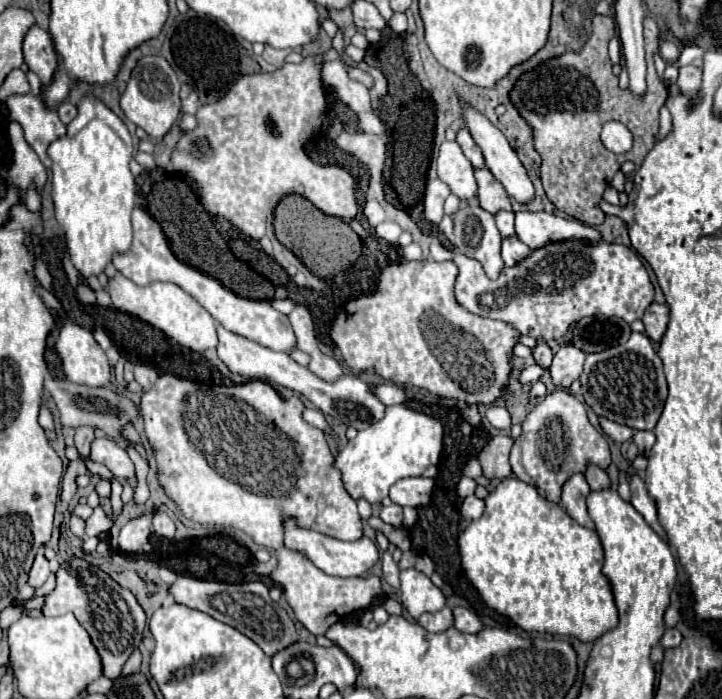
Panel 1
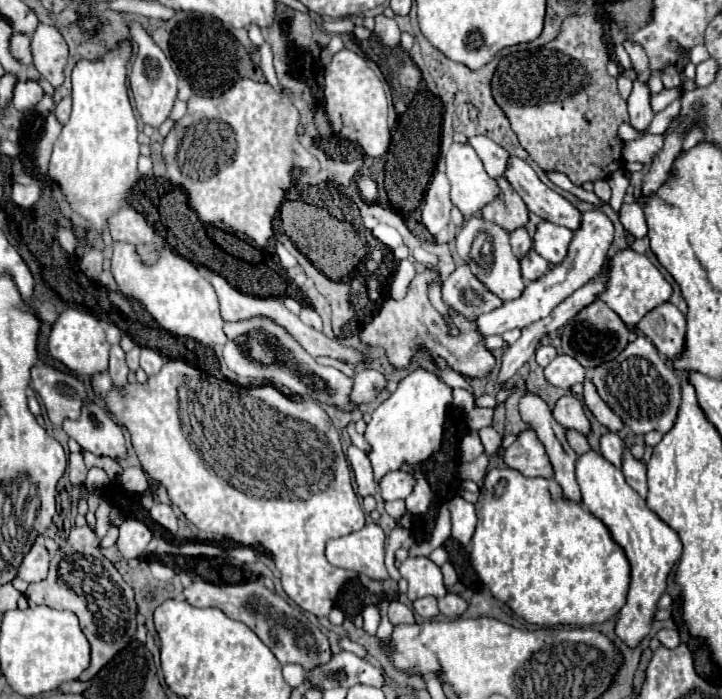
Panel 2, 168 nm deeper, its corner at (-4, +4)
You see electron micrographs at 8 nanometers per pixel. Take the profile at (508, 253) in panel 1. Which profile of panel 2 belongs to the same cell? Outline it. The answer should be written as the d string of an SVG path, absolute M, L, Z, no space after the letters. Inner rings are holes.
M530 249L530 251L520 259L520 267L522 267L524 279L534 281L534 279L542 277L542 275L548 271L550 263L548 263L546 259L542 259L534 249Z

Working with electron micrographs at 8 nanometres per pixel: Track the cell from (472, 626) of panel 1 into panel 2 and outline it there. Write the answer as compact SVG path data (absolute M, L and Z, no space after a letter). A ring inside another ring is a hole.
M448 593L446 597L438 599L438 607L440 607L440 611L442 611L442 615L444 615L444 617L456 619L456 617L460 617L460 615L468 609L468 603L466 603L460 595Z

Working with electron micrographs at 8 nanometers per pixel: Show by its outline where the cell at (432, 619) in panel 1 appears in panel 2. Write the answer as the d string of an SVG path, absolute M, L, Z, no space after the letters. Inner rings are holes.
M426 597L426 599L416 599L414 601L414 611L424 617L424 619L432 619L432 617L438 617L440 615L440 609L438 609L438 603L434 597Z

